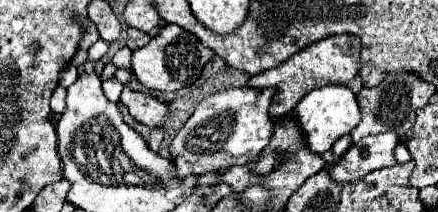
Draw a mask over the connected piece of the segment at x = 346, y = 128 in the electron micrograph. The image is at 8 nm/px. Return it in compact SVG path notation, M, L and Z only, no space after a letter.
M327 85L321 89L315 89L313 93L305 95L303 101L299 101L289 113L287 117L293 117L303 133L303 139L307 143L307 149L311 153L323 155L325 151L331 149L331 145L345 133L351 133L353 127L357 125L357 121L361 119L359 113L359 105L355 99L355 93L347 87L339 87L339 85Z

